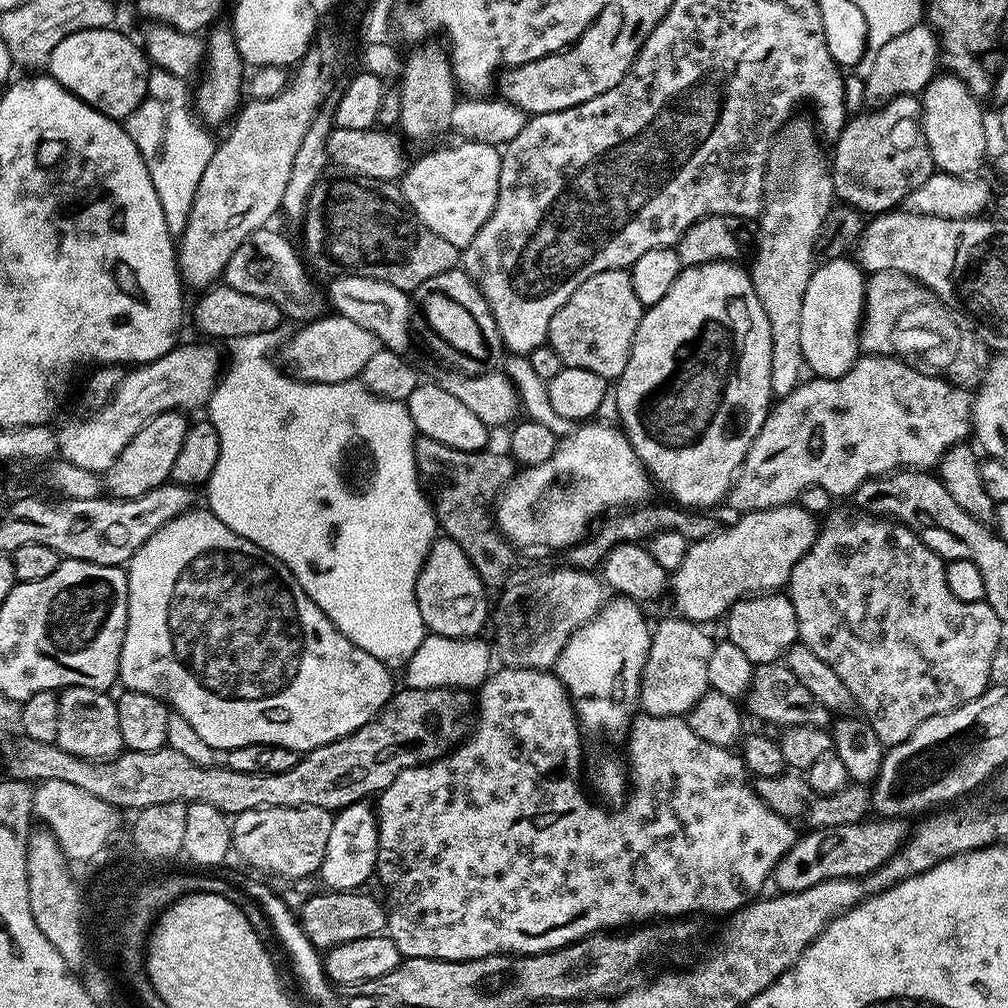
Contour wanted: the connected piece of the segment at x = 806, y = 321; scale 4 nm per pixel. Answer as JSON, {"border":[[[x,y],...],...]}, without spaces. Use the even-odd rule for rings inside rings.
{"border":[[[825,260],[813,267],[812,277],[806,286],[806,298],[802,306],[802,354],[817,378],[836,380],[852,369],[861,355],[860,321],[862,319],[862,288],[856,284],[840,284],[840,268],[848,272],[853,261]]]}

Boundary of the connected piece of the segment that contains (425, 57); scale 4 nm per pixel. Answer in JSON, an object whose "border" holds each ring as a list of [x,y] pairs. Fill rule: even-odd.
{"border":[[[424,42],[413,47],[409,51],[412,53],[403,57],[398,73],[398,87],[401,92],[401,118],[398,128],[409,145],[428,144],[435,136],[447,133],[450,129],[450,114],[458,99],[456,79],[452,77],[448,53],[441,45],[439,48],[432,43],[436,42]]]}

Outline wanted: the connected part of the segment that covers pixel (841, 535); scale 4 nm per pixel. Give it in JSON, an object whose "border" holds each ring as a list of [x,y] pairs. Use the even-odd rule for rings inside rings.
{"border":[[[832,514],[823,521],[822,527],[817,531],[816,540],[798,558],[794,570],[790,574],[786,585],[786,595],[792,600],[794,614],[798,618],[798,640],[799,643],[810,646],[826,666],[831,666],[834,674],[846,682],[846,690],[850,690],[855,707],[861,708],[874,734],[885,744],[891,746],[906,742],[926,718],[934,718],[943,712],[949,712],[951,708],[957,708],[959,704],[970,702],[978,698],[992,684],[992,663],[994,662],[994,650],[998,650],[998,642],[1005,635],[1006,626],[994,614],[992,607],[984,600],[978,602],[962,602],[954,598],[950,592],[950,586],[946,584],[946,561],[930,546],[926,546],[899,520],[889,520],[882,516],[869,516],[867,514],[855,514],[856,516],[836,516]]]}

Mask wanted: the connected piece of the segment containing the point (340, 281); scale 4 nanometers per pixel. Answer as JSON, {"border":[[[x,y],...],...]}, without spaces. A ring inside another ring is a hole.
{"border":[[[337,276],[327,283],[326,300],[335,315],[350,318],[350,322],[358,322],[362,330],[370,330],[381,345],[391,352],[407,353],[412,302],[405,289],[390,286],[390,282],[378,282],[374,278],[361,276]]]}

